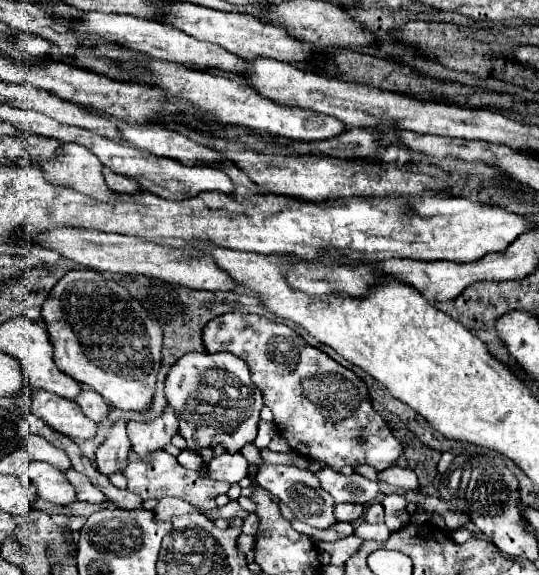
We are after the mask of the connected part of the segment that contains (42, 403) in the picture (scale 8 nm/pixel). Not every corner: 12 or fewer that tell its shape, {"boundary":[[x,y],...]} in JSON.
{"boundary":[[32,391],[32,413],[72,439],[96,437],[80,405]]}

